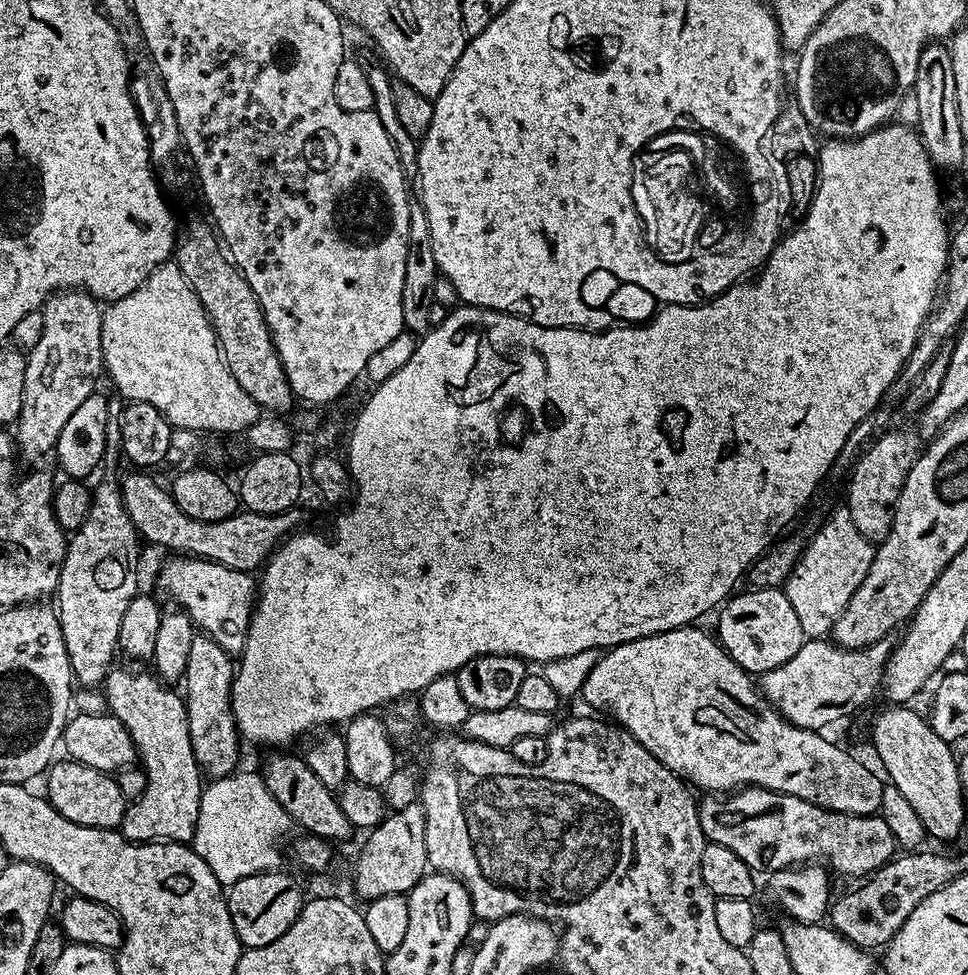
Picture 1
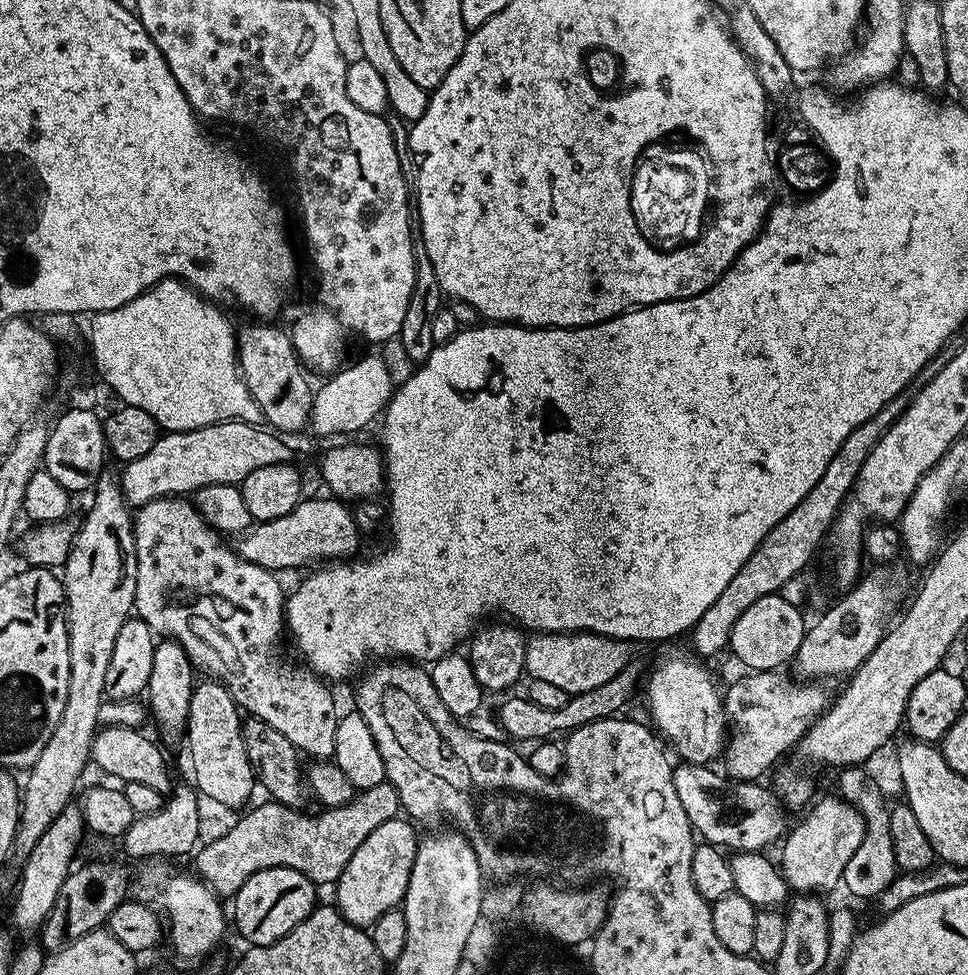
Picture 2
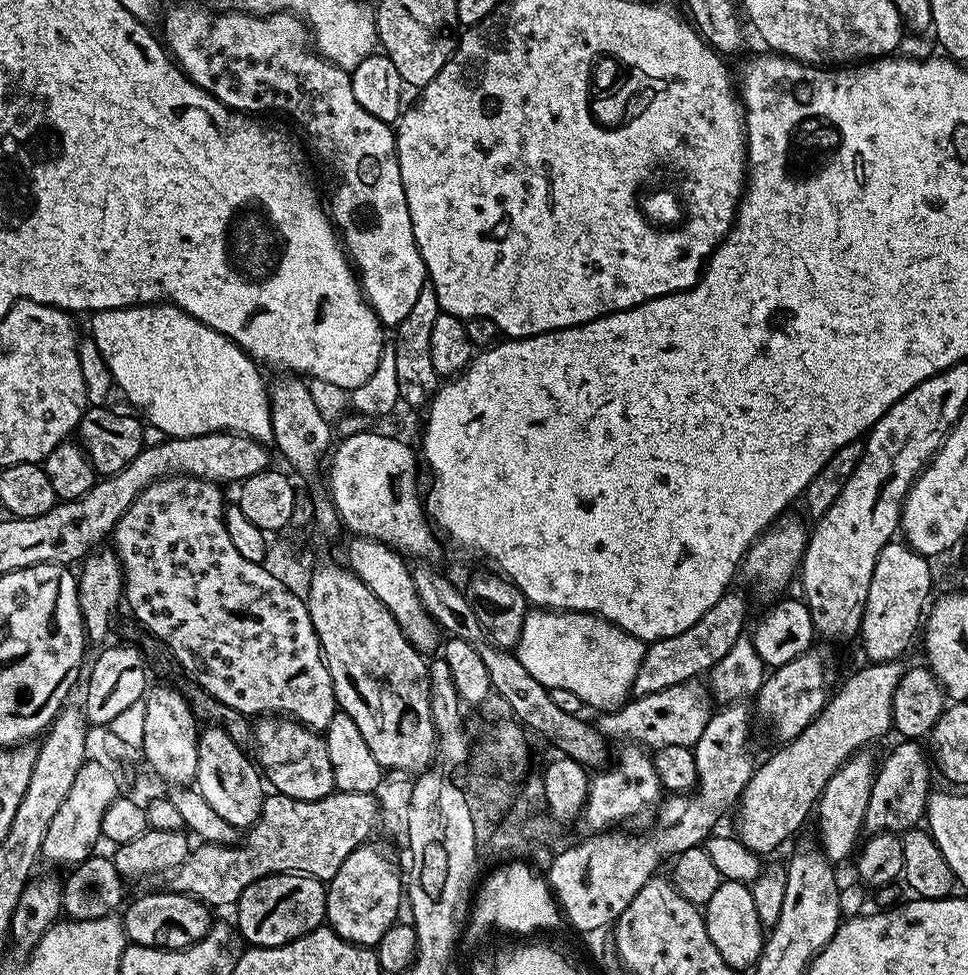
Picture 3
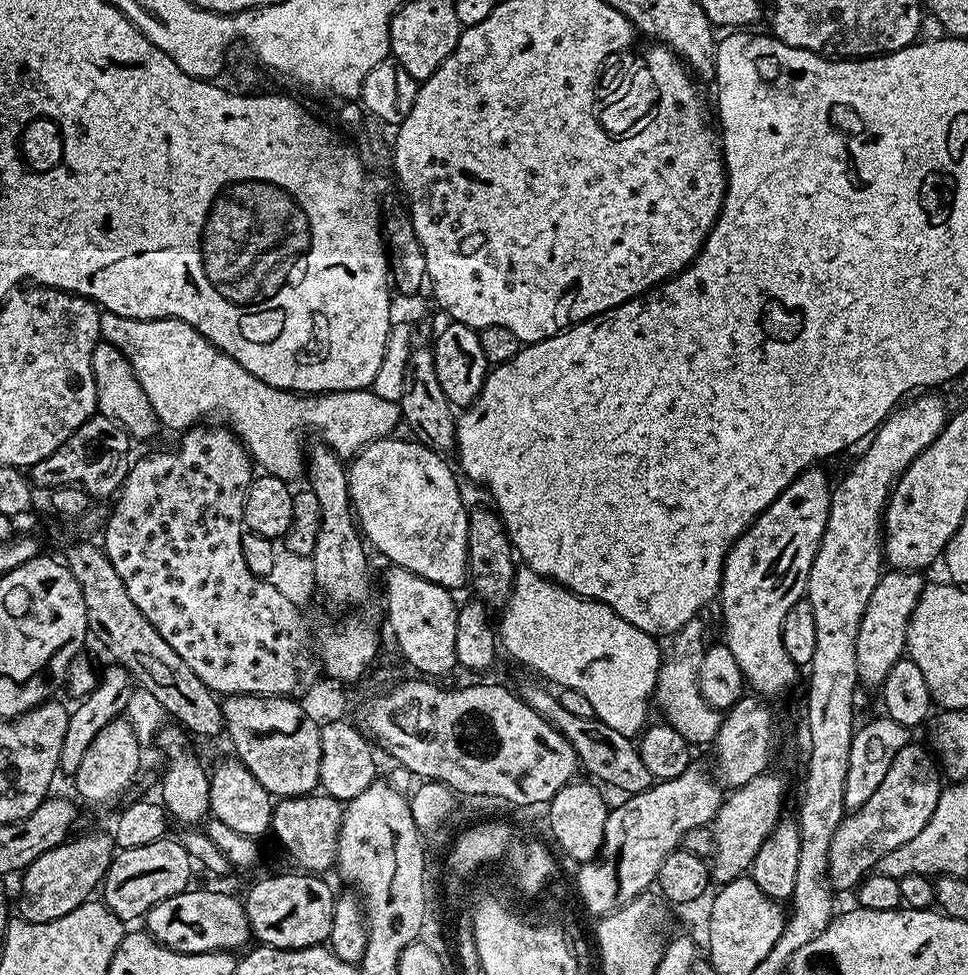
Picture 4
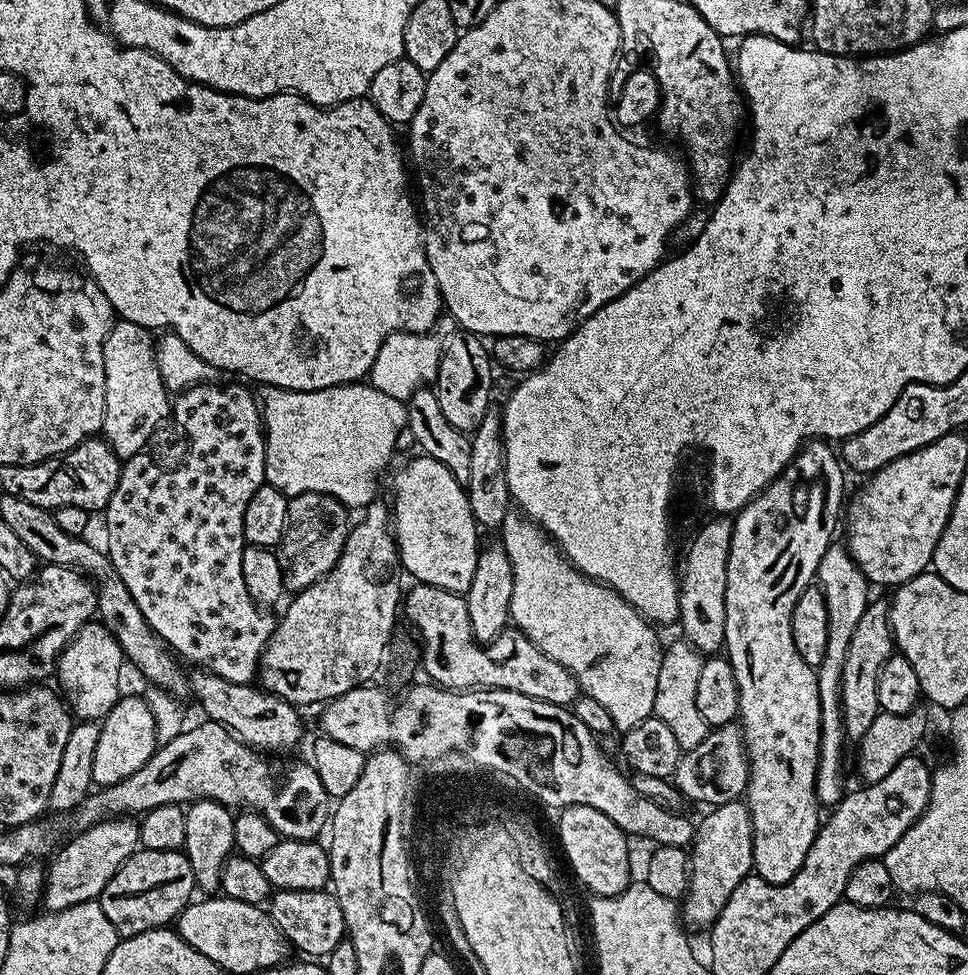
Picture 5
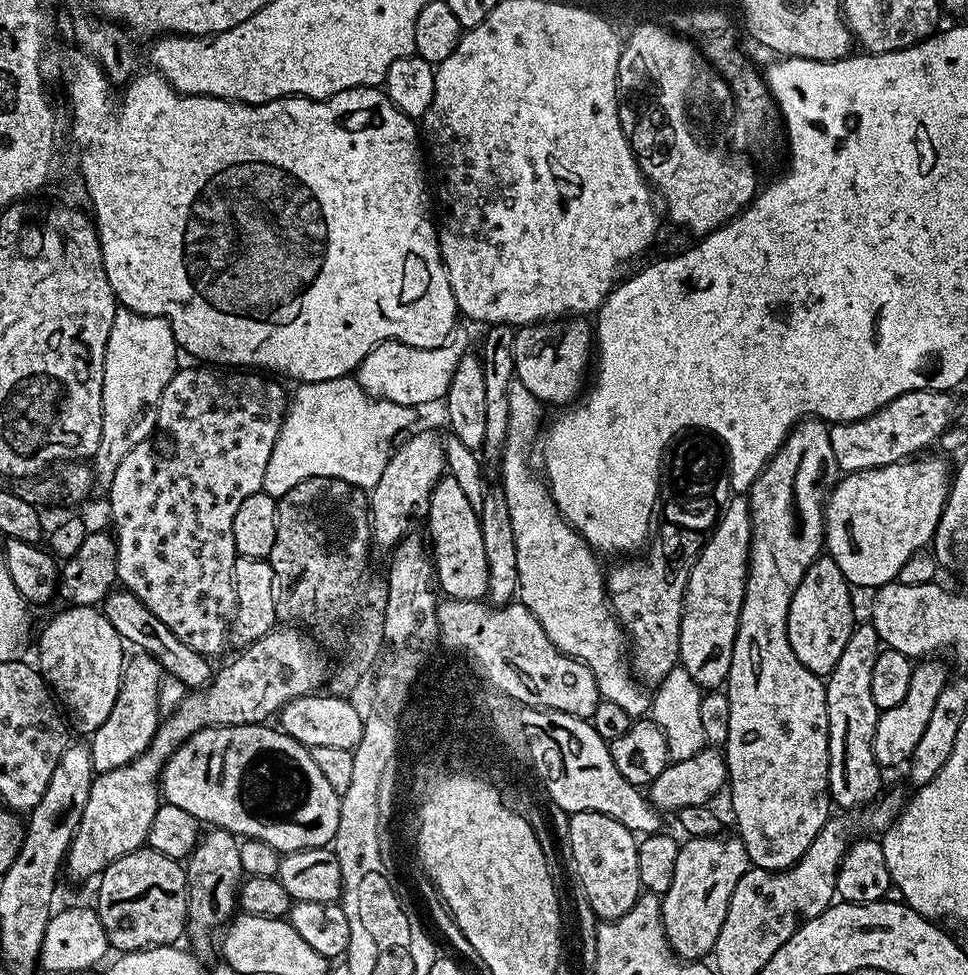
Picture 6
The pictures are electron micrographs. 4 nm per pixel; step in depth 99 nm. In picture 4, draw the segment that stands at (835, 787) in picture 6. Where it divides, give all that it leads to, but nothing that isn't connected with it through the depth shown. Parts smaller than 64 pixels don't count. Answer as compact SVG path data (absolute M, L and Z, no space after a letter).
M885 571L874 586L874 594L870 594L870 602L866 602L866 614L862 614L862 626L858 626L858 678L865 689L879 689L894 662L905 659L908 623L926 583L920 576L919 571Z

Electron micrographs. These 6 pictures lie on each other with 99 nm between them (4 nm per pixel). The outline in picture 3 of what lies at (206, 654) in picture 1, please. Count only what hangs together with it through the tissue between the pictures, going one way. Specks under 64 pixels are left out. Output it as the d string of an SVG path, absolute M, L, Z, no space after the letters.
M208 726L201 731L198 742L198 770L194 787L202 794L202 798L206 798L206 802L210 802L214 814L218 814L218 818L226 818L226 822L230 822L237 830L251 828L262 810L266 795L266 784L262 779L261 769L254 763L253 757L245 749L240 748L234 742L234 738L230 738L230 734L226 734L223 726Z

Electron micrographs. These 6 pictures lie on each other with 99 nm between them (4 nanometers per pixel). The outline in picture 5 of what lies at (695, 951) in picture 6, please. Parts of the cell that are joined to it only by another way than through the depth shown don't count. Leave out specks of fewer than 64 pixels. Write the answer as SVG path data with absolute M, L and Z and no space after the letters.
M743 799L734 802L715 805L701 821L696 824L696 838L690 845L690 859L688 862L688 890L682 897L682 920L685 925L697 924L707 929L722 914L722 906L730 895L747 877L753 860L753 826L748 813L747 803Z

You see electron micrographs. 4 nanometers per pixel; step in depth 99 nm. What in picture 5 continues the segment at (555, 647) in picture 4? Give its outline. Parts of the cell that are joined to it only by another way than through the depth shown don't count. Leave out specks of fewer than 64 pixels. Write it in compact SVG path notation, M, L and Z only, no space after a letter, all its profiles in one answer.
M509 510L498 529L499 539L506 554L510 554L510 566L514 570L514 598L510 598L510 620L515 631L526 634L542 654L554 658L578 682L581 693L595 698L610 713L613 729L629 732L638 722L653 715L657 693L658 670L661 669L665 649L655 627L620 597L620 593L605 584L599 584L582 575L557 548L552 537L540 531L523 512Z

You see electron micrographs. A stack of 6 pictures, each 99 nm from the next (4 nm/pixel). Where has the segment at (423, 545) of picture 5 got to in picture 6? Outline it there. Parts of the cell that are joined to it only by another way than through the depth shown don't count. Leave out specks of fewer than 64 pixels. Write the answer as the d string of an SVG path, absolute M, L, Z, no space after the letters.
M445 474L440 477L434 486L432 496L428 499L426 511L428 511L429 536L427 539L430 541L432 563L436 565L436 584L439 591L448 598L483 601L488 595L488 571L486 570L486 550L482 550L480 517L477 509L470 506L469 499L462 494L461 487L452 475Z

